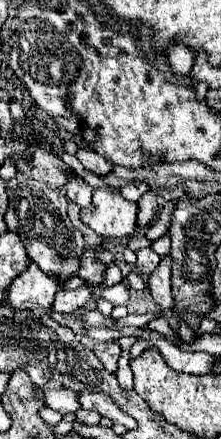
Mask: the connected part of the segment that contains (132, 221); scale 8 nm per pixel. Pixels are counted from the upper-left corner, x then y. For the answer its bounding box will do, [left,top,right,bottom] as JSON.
[79,189,137,239]

